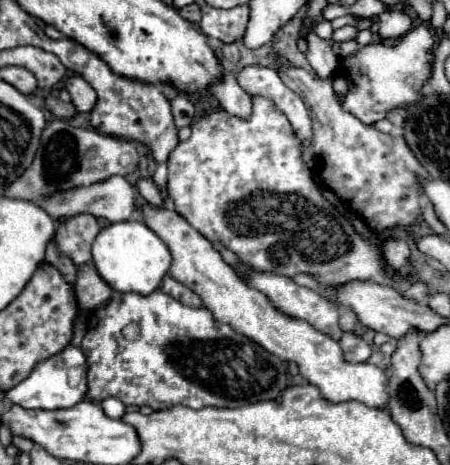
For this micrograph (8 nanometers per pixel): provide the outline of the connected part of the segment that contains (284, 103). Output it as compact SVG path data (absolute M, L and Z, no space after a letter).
M247 66L239 72L237 82L249 96L269 98L275 104L275 108L279 108L279 112L283 112L287 116L287 120L293 126L295 136L301 140L303 162L307 164L307 168L313 170L315 160L313 160L313 150L311 150L311 136L313 136L311 116L309 116L303 100L295 92L291 92L291 88L287 88L283 84L283 80L279 80L277 70L273 70L273 68Z

